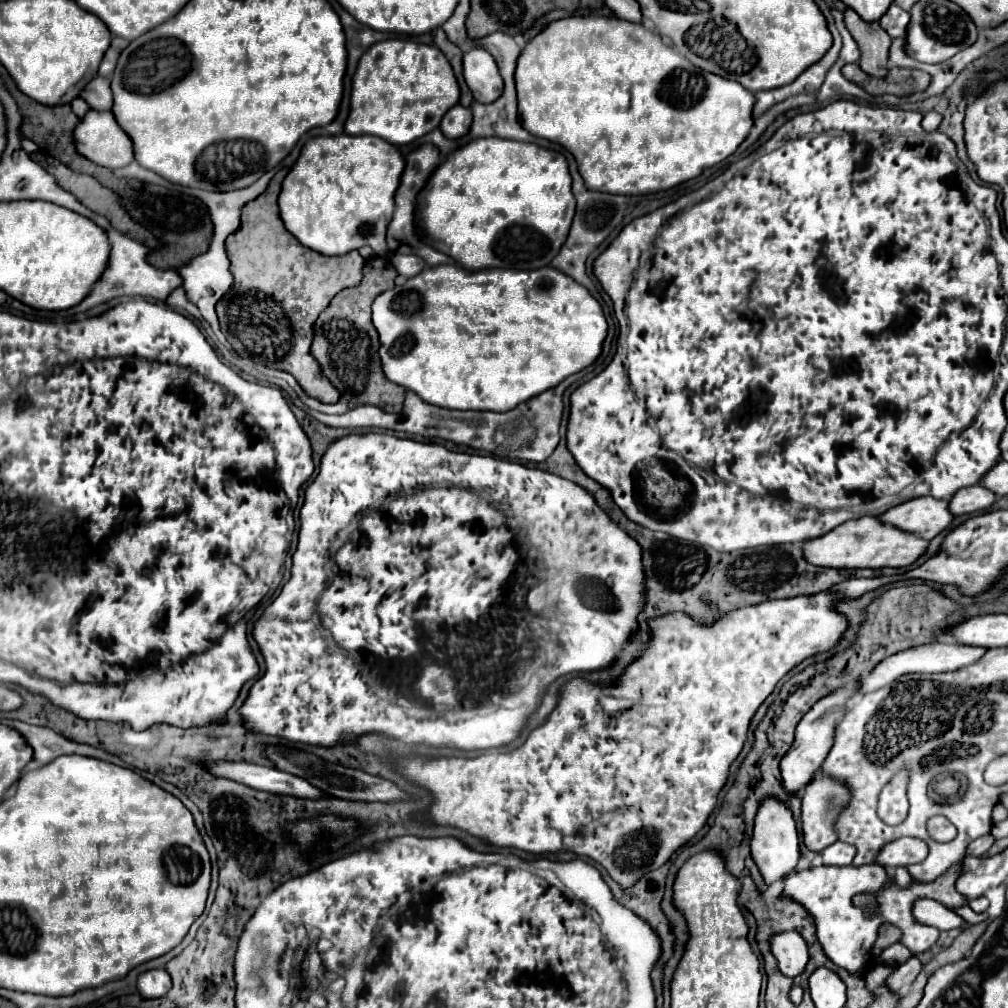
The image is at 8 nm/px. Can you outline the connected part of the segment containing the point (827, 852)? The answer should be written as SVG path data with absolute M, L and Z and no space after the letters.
M835 842L821 852L823 864L829 864L829 866L847 866L853 862L855 854L857 854L857 848L845 842Z

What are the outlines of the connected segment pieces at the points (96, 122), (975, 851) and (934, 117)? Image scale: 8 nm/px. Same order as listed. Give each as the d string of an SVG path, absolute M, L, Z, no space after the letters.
M89 110L77 124L73 138L77 152L99 166L121 168L133 162L133 144L109 110Z
M991 834L980 837L972 841L966 851L966 856L980 857L983 856L994 844L995 839Z
M927 112L921 120L921 126L923 126L925 132L935 132L939 124L941 124L941 114L939 112Z

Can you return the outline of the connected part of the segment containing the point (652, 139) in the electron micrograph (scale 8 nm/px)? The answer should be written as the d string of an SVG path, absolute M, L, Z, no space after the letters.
M569 16L547 24L537 36L533 36L519 54L517 70L515 70L515 86L517 86L517 104L519 104L519 118L525 130L533 136L557 142L565 146L577 160L579 174L585 180L589 190L605 190L609 194L651 194L659 190L673 188L685 180L691 180L701 174L701 170L725 160L731 156L737 146L747 138L751 130L751 110L753 110L753 94L745 90L739 82L725 80L721 76L709 74L697 66L693 66L687 58L675 54L669 46L661 42L661 36L655 32L645 30L641 24L625 22L617 16Z

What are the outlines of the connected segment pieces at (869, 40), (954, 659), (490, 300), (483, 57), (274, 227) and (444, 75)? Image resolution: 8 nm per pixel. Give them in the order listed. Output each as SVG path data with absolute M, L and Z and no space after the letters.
M851 8L845 10L845 26L855 38L861 58L859 66L863 72L875 78L883 78L887 74L887 54L889 54L889 44L891 38L889 34L877 24L877 22L865 22L859 18L857 12Z
M931 642L925 646L917 646L917 648L909 648L903 650L895 656L889 656L885 662L877 664L873 668L873 672L869 676L861 678L861 686L859 692L867 694L871 690L879 690L891 682L895 682L899 676L903 674L911 674L911 672L921 672L921 674L931 674L931 672L953 672L959 670L963 666L969 666L973 662L977 662L983 654L987 652L987 648L979 648L979 646L963 646L963 644L943 644L943 642Z
M445 264L425 268L421 274L407 278L403 284L385 290L373 300L373 326L379 332L381 348L379 356L383 362L385 376L403 386L405 390L413 390L421 400L437 404L441 408L457 408L457 410L497 410L507 412L517 406L517 402L527 402L529 398L557 386L567 376L583 370L585 366L593 364L595 358L601 354L601 344L607 336L607 322L599 302L589 294L587 288L579 286L573 278L565 276L563 272L547 266L539 270L505 270L505 268L485 268L479 272L465 272L461 266Z
M473 48L463 54L463 76L477 102L489 104L501 96L503 80L493 56L487 50Z
M279 170L271 178L265 194L245 204L241 226L225 242L235 278L233 288L247 292L247 302L219 302L217 316L221 332L241 358L289 372L311 398L333 404L339 400L339 392L321 376L317 360L309 354L311 330L319 312L339 290L361 282L363 258L357 250L343 256L325 256L305 248L287 232L277 208L277 194L285 174L285 170Z
M389 38L371 44L359 58L351 84L351 112L345 120L347 134L373 134L395 146L409 144L439 126L445 110L459 102L459 84L443 52L429 44L417 44L407 38Z

